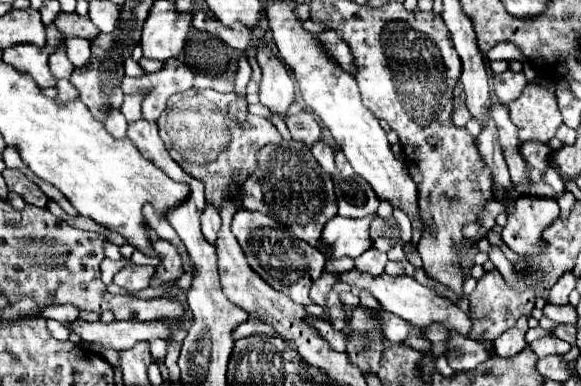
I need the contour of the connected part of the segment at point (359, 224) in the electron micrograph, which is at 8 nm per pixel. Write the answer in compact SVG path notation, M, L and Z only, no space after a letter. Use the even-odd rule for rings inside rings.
M334 216L332 220L328 220L320 238L320 244L330 250L328 258L330 260L338 260L342 256L358 258L360 254L364 254L372 246L368 234L368 226L372 218L374 216L366 216L366 218Z

